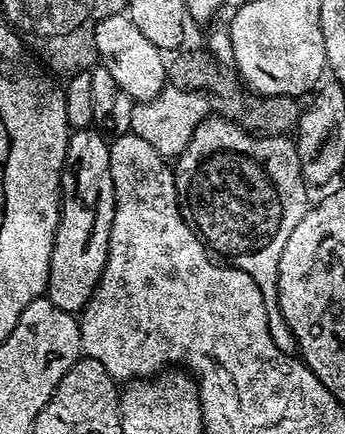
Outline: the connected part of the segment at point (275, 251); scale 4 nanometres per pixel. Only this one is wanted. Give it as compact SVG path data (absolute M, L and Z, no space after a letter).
M209 115L195 128L186 149L176 158L173 178L177 184L177 196L183 202L184 212L197 236L205 242L210 254L224 259L234 269L242 269L251 275L251 279L255 279L263 295L267 323L271 339L275 339L275 347L284 353L296 354L297 340L291 327L281 317L281 308L277 305L279 259L283 256L283 247L287 247L291 231L295 231L299 219L303 219L305 212L310 209L311 200L309 201L308 193L310 190L301 173L298 146L289 140L285 135L258 135L242 129L223 116Z

